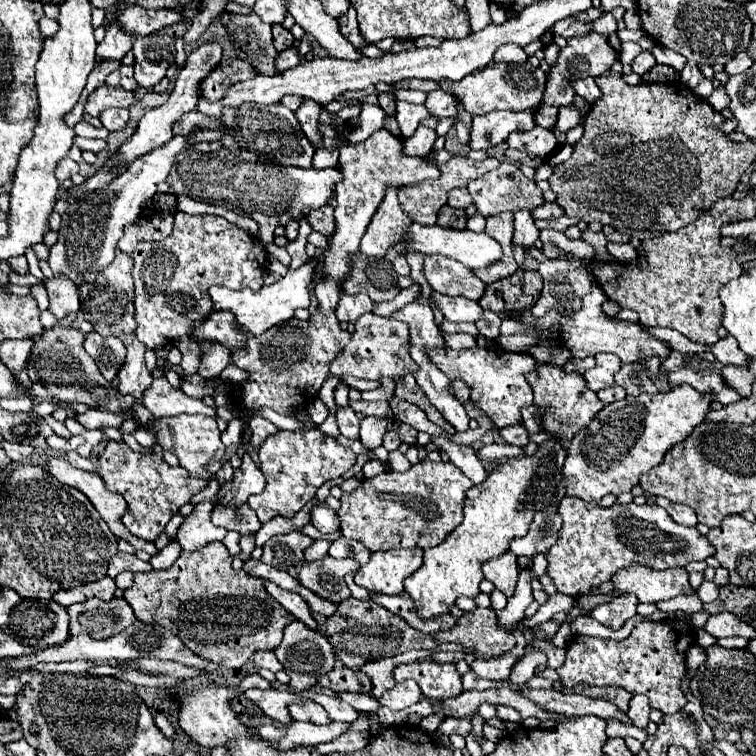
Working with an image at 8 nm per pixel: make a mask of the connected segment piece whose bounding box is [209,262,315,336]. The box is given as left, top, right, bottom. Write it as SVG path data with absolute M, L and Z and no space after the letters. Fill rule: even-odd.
M307 262L297 270L289 270L281 280L277 280L271 286L263 286L261 290L229 290L225 286L211 286L209 296L213 302L213 310L231 310L235 314L237 330L245 332L249 336L261 336L267 328L281 324L289 318L293 318L293 312L297 308L309 306L309 284L313 280L315 264Z

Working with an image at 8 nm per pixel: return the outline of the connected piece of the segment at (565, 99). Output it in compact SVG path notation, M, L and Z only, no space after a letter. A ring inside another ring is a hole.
M591 32L583 38L569 38L569 44L565 48L561 48L559 58L555 62L555 66L551 66L549 70L549 78L547 78L547 90L543 94L543 102L549 106L569 106L575 98L573 90L567 90L567 82L573 82L577 78L589 78L589 76L599 76L605 74L613 62L617 62L617 54L615 50L609 46L609 40L597 32Z

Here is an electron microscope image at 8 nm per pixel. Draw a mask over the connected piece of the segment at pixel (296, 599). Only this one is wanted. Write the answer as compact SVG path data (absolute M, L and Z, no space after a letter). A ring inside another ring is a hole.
M265 582L265 588L267 588L267 592L285 608L285 610L289 610L289 614L293 614L297 620L301 620L305 626L309 626L311 630L317 630L317 632L321 632L321 634L325 634L325 630L315 622L315 618L311 616L311 610L309 610L309 606L307 606L307 602L299 596L299 594L295 594L295 592L289 592L289 590L283 590L283 588L279 588L277 584L273 584L273 582Z

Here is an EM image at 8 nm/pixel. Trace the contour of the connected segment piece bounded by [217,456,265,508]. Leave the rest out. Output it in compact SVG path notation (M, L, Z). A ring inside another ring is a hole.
M245 456L243 458L243 464L241 468L235 470L235 476L233 476L233 482L225 484L223 490L221 490L221 502L217 504L223 504L223 506L241 506L247 502L249 496L253 494L259 494L263 492L265 488L265 480L263 480L263 472L259 470L259 466L249 458Z

